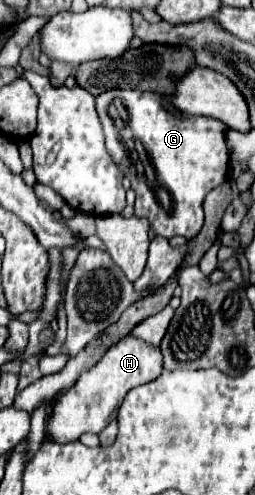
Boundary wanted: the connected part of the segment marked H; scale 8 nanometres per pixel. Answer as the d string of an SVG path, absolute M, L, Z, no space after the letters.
M125 336L113 348L109 348L109 352L91 370L85 370L75 382L75 386L59 398L51 418L45 424L45 430L53 434L53 440L59 444L73 442L85 432L99 434L117 416L117 410L125 394L135 386L151 382L161 372L163 372L161 350L143 342L141 338Z

